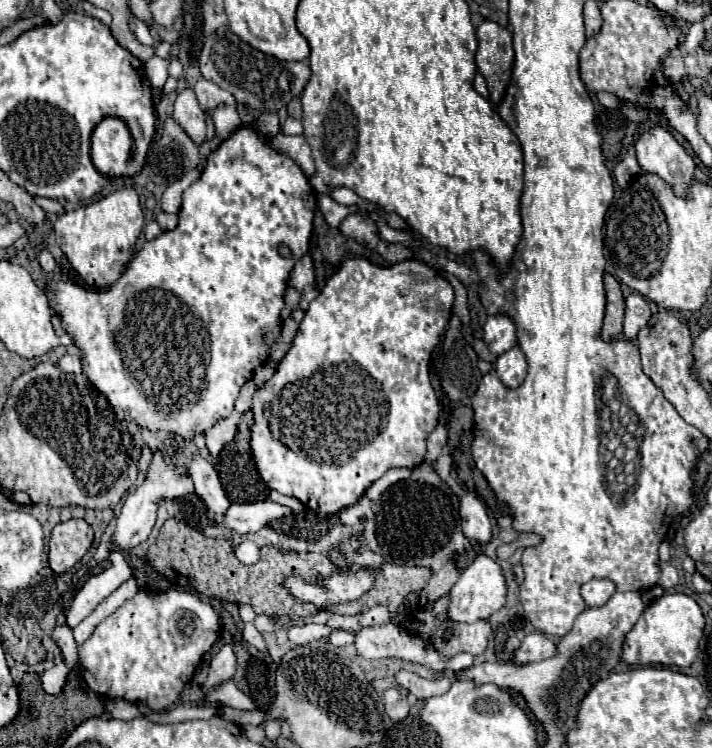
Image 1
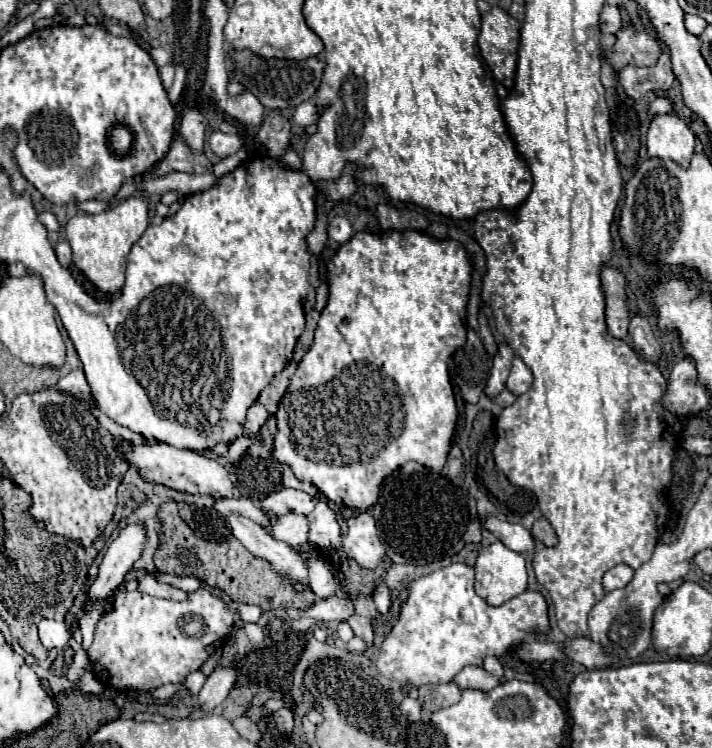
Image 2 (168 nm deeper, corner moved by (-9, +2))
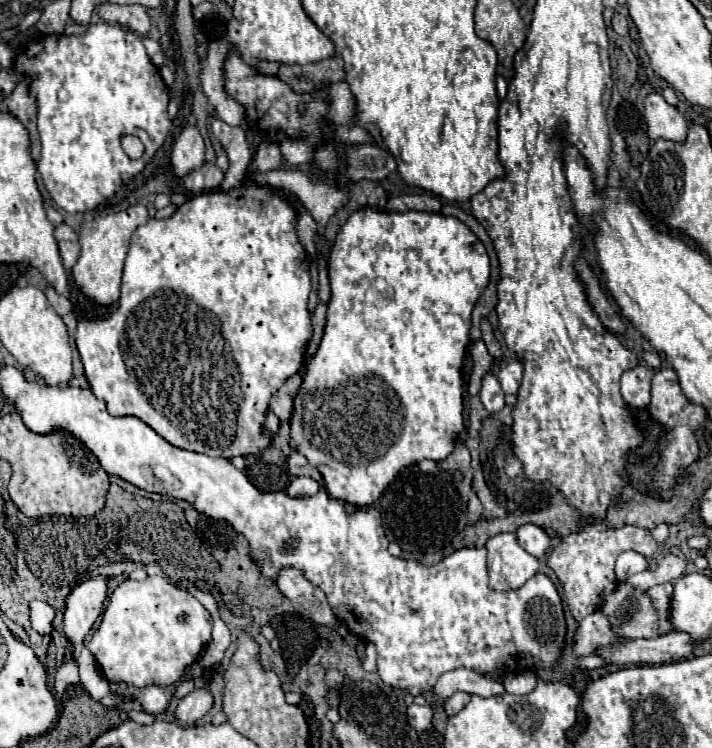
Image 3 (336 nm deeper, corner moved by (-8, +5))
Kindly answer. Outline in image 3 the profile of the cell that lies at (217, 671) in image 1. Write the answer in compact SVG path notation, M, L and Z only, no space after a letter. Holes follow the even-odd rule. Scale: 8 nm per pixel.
M203 687L203 689L195 689L191 691L187 697L181 699L175 715L177 715L177 721L181 725L193 725L197 721L201 721L201 717L205 717L209 713L213 705L213 693Z

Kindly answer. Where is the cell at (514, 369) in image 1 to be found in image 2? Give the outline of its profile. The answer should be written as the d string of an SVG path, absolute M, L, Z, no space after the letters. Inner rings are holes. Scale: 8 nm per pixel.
M514 356L512 368L510 368L510 376L508 376L508 382L506 382L506 388L508 388L514 396L520 396L520 394L524 394L530 386L532 386L532 372L530 372L528 366L522 362L522 358L516 358L516 356Z

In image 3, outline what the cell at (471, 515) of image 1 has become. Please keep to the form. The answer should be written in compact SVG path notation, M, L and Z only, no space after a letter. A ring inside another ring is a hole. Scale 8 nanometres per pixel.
M521 525L517 529L517 543L533 557L541 557L549 547L549 537L537 525Z

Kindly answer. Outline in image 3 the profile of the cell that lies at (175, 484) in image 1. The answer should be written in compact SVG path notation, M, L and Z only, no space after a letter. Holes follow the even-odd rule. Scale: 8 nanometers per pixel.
M99 575L77 585L67 597L63 633L71 643L81 643L91 631L97 617L103 613L103 603L107 599L109 577Z

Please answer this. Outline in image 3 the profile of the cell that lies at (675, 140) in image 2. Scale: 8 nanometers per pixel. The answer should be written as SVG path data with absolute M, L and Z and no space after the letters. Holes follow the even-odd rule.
M659 93L647 95L643 103L645 103L647 135L651 141L667 139L675 143L685 143L689 123L679 113L677 107L671 107Z

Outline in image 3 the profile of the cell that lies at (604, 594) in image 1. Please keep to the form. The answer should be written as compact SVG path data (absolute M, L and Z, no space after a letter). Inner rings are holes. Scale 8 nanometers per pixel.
M623 551L615 563L615 577L617 577L617 581L625 581L627 577L631 577L639 571L645 571L647 567L649 567L649 563L643 555L639 555L635 551Z

